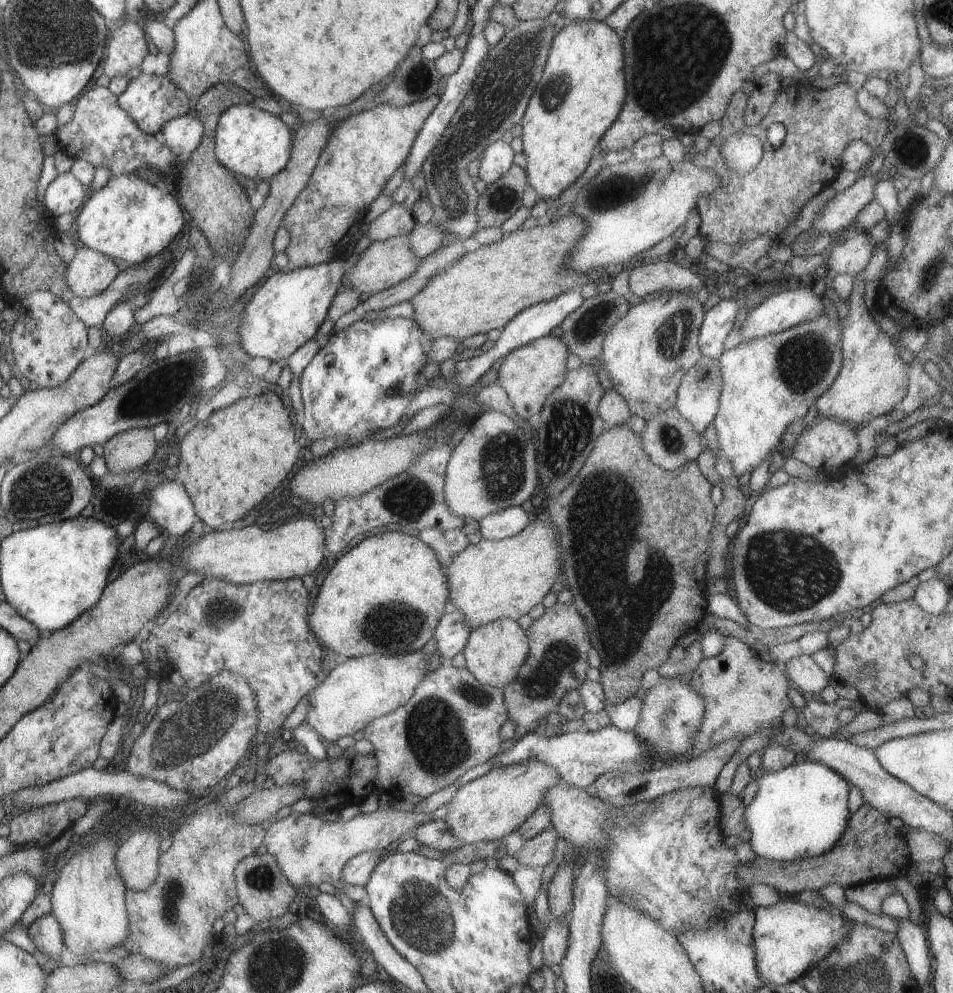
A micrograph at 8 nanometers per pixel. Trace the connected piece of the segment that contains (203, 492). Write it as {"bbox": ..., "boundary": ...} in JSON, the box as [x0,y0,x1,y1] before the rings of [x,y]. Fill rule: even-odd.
{"bbox":[174,388,305,531],"boundary":[[[265,388],[259,395],[248,395],[213,412],[178,440],[176,449],[179,463],[174,469],[174,480],[183,486],[193,504],[196,519],[203,523],[206,530],[215,531],[222,524],[244,519],[254,506],[287,478],[305,447],[299,427],[292,426],[291,419],[276,394],[270,388]]]}

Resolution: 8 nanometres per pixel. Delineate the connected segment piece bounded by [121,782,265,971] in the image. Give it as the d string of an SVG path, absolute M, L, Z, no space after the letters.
M239 782L234 788L228 788L223 796L217 796L212 801L205 800L201 808L191 812L189 816L172 833L172 844L161 852L158 859L158 874L155 881L143 891L126 889L124 906L128 921L128 934L121 944L128 954L135 954L162 965L169 970L191 965L201 959L203 950L213 939L213 923L225 912L231 911L238 903L233 872L235 866L262 844L265 831L261 824L249 825L237 821L229 812L241 800L254 792L253 783Z

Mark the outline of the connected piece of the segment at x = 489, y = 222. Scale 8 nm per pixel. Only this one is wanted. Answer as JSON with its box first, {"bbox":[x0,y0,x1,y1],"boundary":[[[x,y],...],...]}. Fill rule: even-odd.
{"bbox":[476,164,527,228],"boundary":[[[515,164],[498,180],[486,185],[476,205],[477,228],[499,227],[522,205],[521,197],[527,187],[526,173]]]}

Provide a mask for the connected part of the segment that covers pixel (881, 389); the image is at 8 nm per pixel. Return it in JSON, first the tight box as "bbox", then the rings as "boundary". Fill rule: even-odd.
{"bbox":[815,280,907,426],"boundary":[[[859,280],[855,282],[853,291],[847,303],[850,307],[848,314],[841,321],[840,329],[842,364],[833,383],[829,389],[817,398],[815,408],[817,408],[818,418],[829,417],[845,423],[853,423],[857,426],[863,426],[867,422],[880,415],[885,415],[893,408],[898,407],[907,393],[907,380],[905,380],[904,370],[906,355],[899,352],[891,337],[888,336],[880,326],[872,319],[864,304],[864,284]]]}

